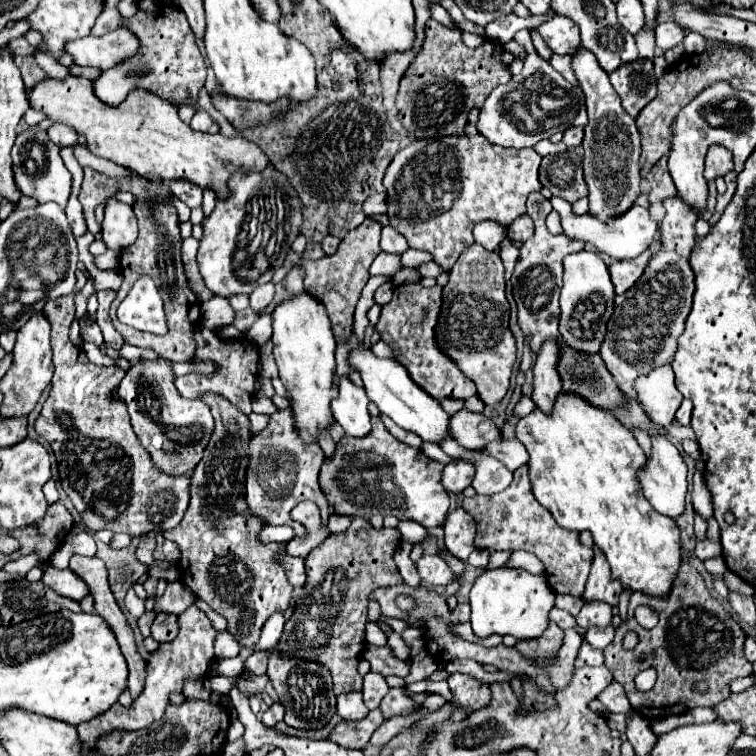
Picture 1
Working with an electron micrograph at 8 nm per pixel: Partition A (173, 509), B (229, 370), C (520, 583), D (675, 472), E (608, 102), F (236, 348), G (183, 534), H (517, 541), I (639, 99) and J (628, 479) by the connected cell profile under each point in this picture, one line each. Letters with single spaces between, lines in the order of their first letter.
A
B F
C
D
E
G
H
I
J

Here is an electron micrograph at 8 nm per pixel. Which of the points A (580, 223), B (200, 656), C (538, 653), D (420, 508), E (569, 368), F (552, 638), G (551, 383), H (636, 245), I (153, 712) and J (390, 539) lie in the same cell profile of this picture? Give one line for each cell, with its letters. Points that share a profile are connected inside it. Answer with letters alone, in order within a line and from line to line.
A H
B I
C F
D
E
G
J

